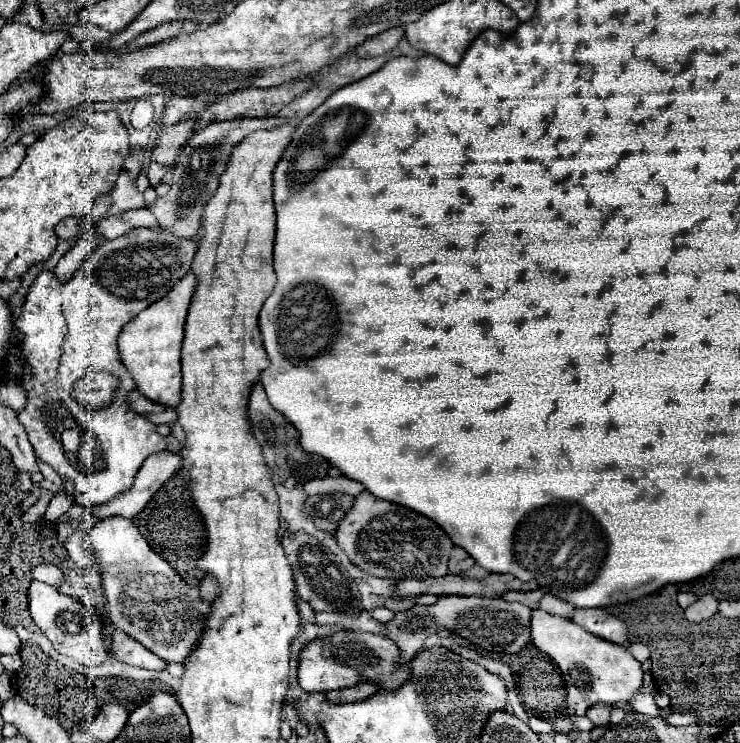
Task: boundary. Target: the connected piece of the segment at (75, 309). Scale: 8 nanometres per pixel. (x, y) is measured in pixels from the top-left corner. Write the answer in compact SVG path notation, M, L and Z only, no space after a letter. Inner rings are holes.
M133 229L123 237L105 241L101 247L97 247L67 283L59 283L55 273L39 273L27 293L23 311L15 321L15 327L23 333L23 343L19 345L19 357L7 363L7 379L21 383L29 393L29 405L25 411L19 413L19 421L25 427L35 453L57 469L63 479L65 491L73 495L75 503L85 507L87 511L93 511L95 507L109 503L113 497L129 491L135 473L139 471L143 461L153 453L165 451L165 441L157 433L157 427L129 409L129 393L137 387L131 373L121 363L117 337L133 317L137 317L143 309L165 297L173 289L173 285L177 285L177 281L181 281L191 271L195 251L195 239L177 237L169 229ZM91 371L107 371L119 375L121 379L113 405L99 413L89 413L71 397L73 383L77 379L83 379ZM67 431L75 435L75 445L67 447L63 443L63 435L67 435Z

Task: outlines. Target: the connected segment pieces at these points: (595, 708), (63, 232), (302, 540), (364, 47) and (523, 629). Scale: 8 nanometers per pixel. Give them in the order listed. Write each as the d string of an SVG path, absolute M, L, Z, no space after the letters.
M591 705L589 713L585 713L595 725L603 727L609 723L609 713L611 713L611 705Z
M65 217L65 219L55 227L55 233L59 235L59 239L75 239L75 237L77 237L77 219Z
M285 531L283 549L293 567L293 577L297 581L301 599L307 601L315 611L329 611L329 613L341 611L341 613L349 613L349 615L361 611L357 585L353 583L345 565L339 561L339 557L329 547L325 547L321 541L317 541L309 533Z
M393 27L387 29L385 33L379 33L377 37L369 37L365 39L365 43L361 43L355 53L357 57L379 57L387 51L391 51L403 37L403 29L401 27Z
M443 595L435 605L415 605L409 611L395 613L395 617L383 623L383 627L387 637L393 639L401 653L399 661L407 663L423 647L423 641L441 629L451 629L485 651L519 653L529 643L529 615L529 607L521 603L509 603L505 599Z

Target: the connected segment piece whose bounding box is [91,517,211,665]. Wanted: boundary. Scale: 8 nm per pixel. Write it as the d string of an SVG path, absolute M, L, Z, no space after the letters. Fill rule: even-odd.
M111 517L99 521L91 533L91 543L105 581L105 599L113 627L123 629L167 663L185 665L185 659L189 659L189 653L197 647L205 631L205 613L209 613L211 605L201 599L199 587L187 585L185 579L149 547L131 519Z

